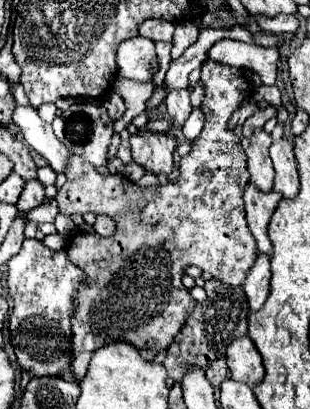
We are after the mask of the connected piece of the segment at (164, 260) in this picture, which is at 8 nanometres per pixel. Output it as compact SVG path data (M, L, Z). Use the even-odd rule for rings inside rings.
M206 61L206 63L202 65L202 77L200 77L200 79L202 79L204 89L206 89L206 99L204 99L204 103L202 103L202 111L204 111L204 115L206 115L206 123L204 123L202 133L192 141L192 151L190 151L186 157L180 159L180 165L178 165L178 167L180 167L180 177L178 177L174 183L158 185L158 187L154 187L154 189L152 189L152 187L140 189L138 185L134 185L134 183L132 183L126 175L122 175L122 173L100 175L92 165L88 165L88 161L84 161L84 157L72 155L72 159L70 159L70 167L68 167L68 171L66 171L66 183L62 185L62 189L58 189L58 195L56 195L56 197L88 197L88 199L84 199L84 203L86 203L88 209L96 209L96 213L106 213L106 215L110 215L110 217L114 217L114 219L118 221L118 229L116 229L116 233L114 233L112 237L90 237L88 233L74 233L74 235L70 237L68 247L66 247L68 261L72 261L72 265L80 267L80 269L86 273L84 285L80 285L80 289L78 289L78 293L76 293L76 309L74 309L74 313L72 313L72 335L74 335L74 337L72 337L72 375L74 375L74 381L76 381L76 383L80 383L80 381L86 377L86 369L88 369L88 363L90 363L92 353L94 353L96 349L104 347L104 345L110 345L110 343L116 343L116 341L124 341L124 343L134 345L134 347L140 349L140 351L142 351L142 349L148 349L148 351L152 351L154 355L158 355L160 351L168 349L168 343L174 341L176 333L182 329L186 317L192 313L192 309L194 309L194 305L196 305L196 301L190 297L188 289L180 289L180 277L184 275L184 269L186 269L188 265L196 265L196 267L200 267L202 271L210 271L210 275L214 275L214 277L220 279L220 281L226 281L228 285L242 285L244 279L246 279L248 269L252 267L252 263L254 263L254 259L256 259L258 249L256 249L256 241L254 241L254 237L252 237L252 233L250 233L250 229L248 229L248 223L246 223L246 217L244 217L244 201L242 201L242 193L244 193L244 187L246 187L246 183L248 183L246 153L244 153L242 147L240 147L240 139L228 129L228 119L230 119L230 115L240 107L240 103L242 103L244 99L250 97L252 87L250 87L250 83L246 81L246 77L242 75L240 69L230 67L230 65L220 65L220 63L216 63L216 61ZM124 183L130 183L130 197L124 197Z

